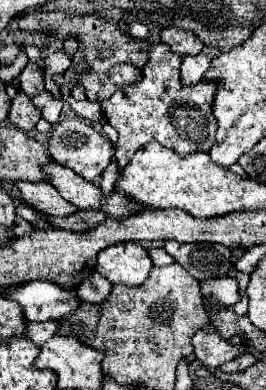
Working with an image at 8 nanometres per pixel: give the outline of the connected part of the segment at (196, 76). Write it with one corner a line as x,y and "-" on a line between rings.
198,53
198,55
186,55
184,61
182,61
182,83
186,85
192,85
192,83
198,83
202,81
204,73
208,71
210,67
210,57
204,55
204,53

